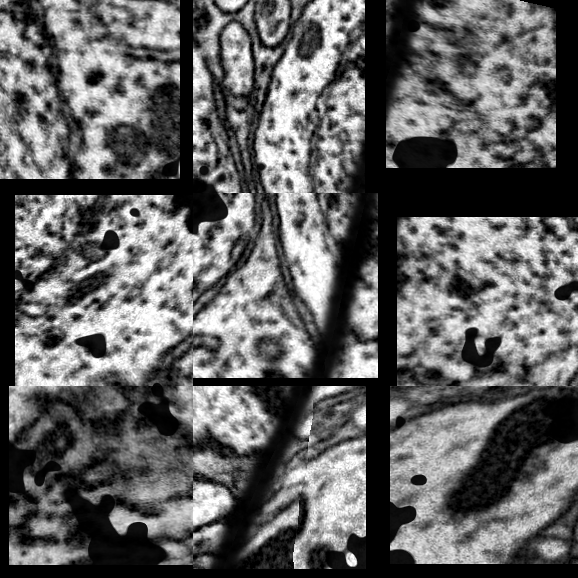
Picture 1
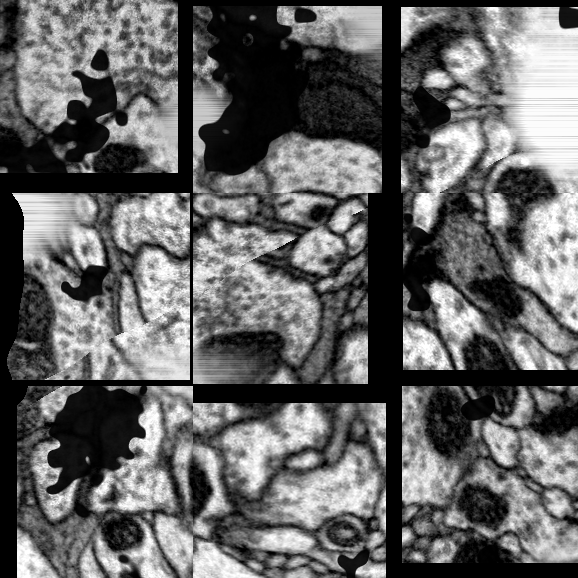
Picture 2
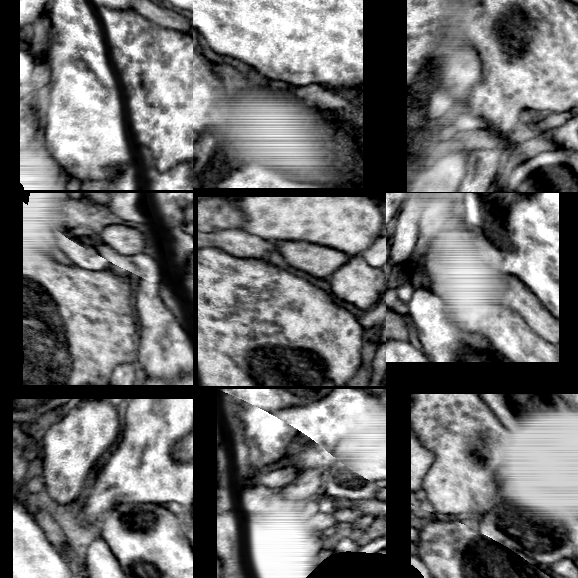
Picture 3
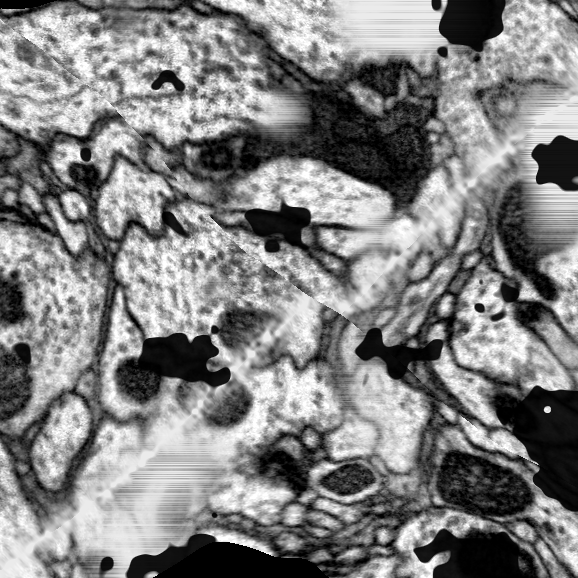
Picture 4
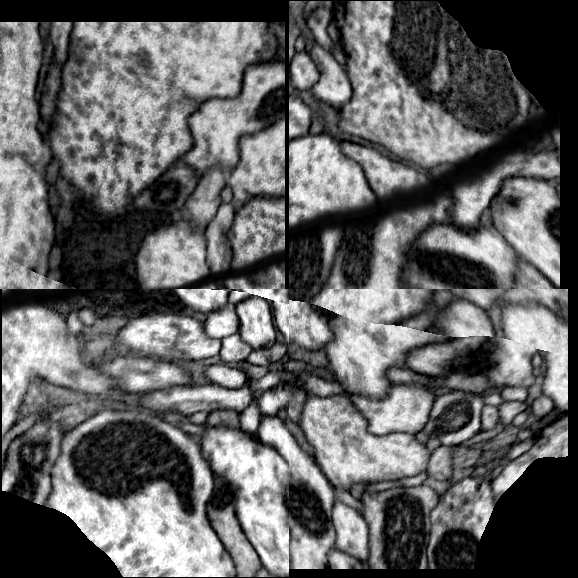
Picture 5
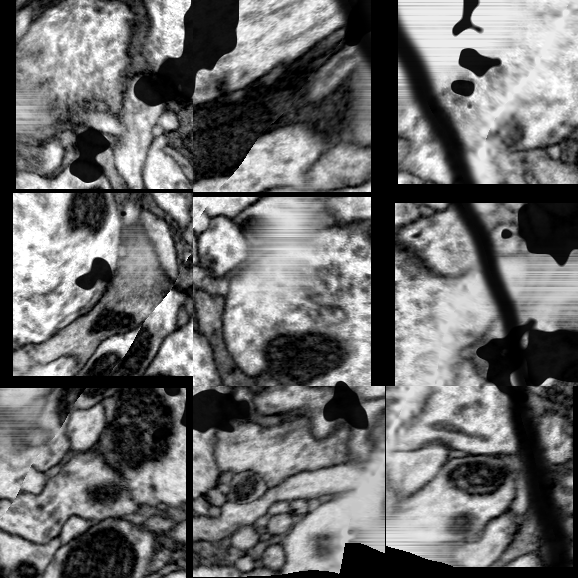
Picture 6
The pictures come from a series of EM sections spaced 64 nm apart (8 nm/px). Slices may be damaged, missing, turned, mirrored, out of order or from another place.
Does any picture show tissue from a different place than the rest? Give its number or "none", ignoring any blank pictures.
1

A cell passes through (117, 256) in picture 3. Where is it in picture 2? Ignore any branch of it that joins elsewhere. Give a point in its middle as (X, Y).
(85, 246)

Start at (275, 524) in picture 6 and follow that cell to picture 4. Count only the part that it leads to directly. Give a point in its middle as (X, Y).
(318, 519)

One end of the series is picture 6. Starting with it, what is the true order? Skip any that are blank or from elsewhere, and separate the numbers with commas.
6, 2, 3, 5, 4

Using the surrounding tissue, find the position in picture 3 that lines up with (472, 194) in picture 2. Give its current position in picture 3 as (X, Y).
(454, 200)

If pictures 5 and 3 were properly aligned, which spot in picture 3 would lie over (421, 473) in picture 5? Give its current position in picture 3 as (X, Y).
(463, 513)

